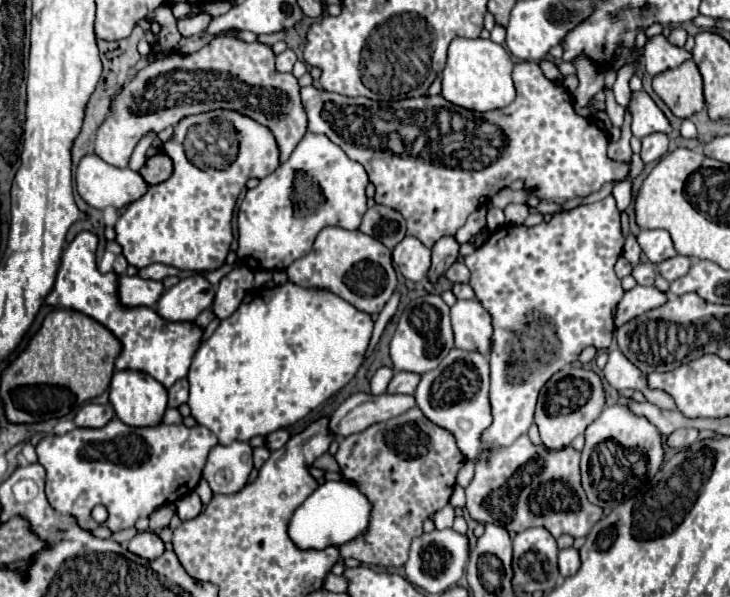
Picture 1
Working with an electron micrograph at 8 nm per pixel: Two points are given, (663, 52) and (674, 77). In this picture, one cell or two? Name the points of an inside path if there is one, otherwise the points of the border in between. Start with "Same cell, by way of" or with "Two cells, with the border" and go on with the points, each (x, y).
Two cells, with the border (652, 77), (665, 70), (669, 70), (669, 68), (677, 68), (685, 60), (692, 59)

